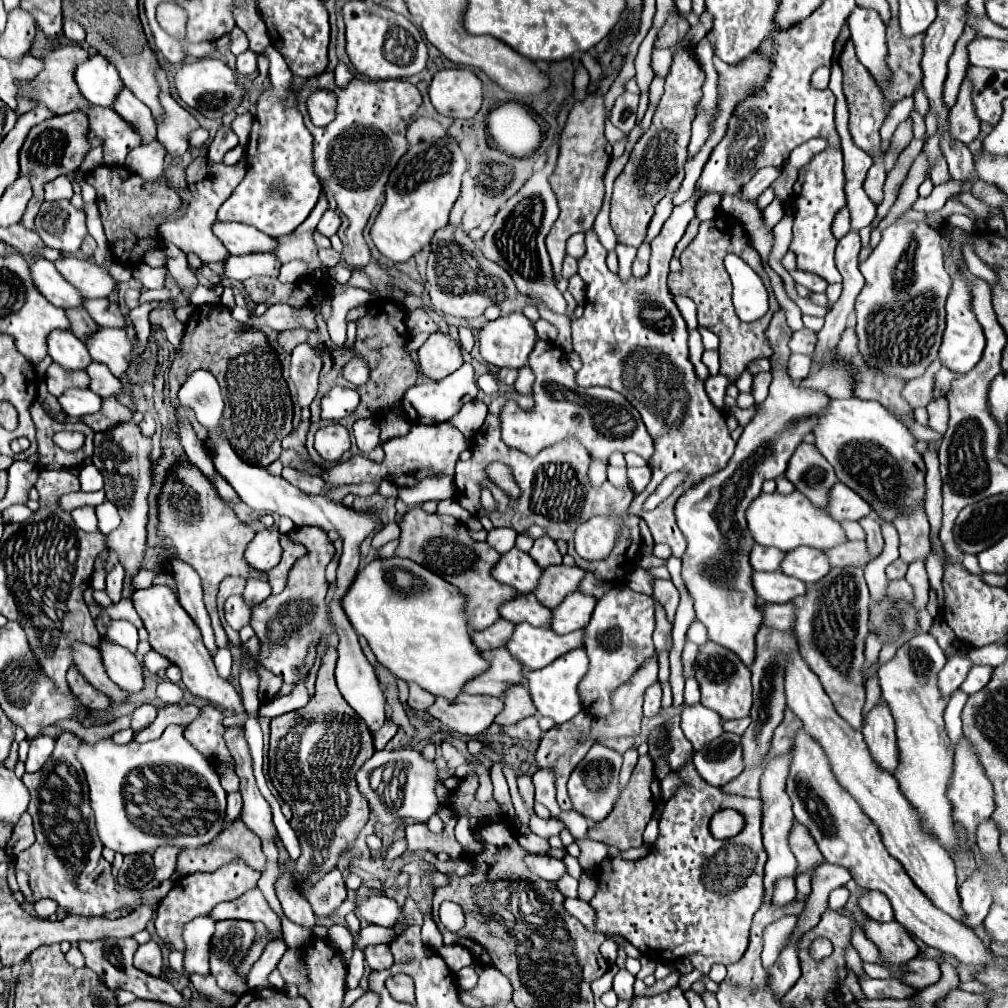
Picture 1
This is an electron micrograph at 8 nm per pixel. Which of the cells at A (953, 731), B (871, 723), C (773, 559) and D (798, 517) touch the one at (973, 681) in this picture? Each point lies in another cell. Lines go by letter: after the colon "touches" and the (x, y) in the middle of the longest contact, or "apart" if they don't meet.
A: touches (963, 691)
B: apart
C: apart
D: apart

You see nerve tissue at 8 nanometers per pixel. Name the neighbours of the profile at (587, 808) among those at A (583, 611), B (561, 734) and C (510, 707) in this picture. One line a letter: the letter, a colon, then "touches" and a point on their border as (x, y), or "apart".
A: apart
B: touches (569, 776)
C: apart

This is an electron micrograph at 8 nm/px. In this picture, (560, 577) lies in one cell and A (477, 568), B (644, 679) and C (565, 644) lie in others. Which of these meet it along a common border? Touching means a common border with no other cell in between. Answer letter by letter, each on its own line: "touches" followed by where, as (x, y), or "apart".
A: apart
B: apart
C: apart

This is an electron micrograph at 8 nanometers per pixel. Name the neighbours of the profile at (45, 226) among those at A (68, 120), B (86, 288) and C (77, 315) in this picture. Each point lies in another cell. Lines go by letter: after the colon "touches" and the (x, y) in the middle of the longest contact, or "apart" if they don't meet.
A: touches (37, 214)
B: touches (69, 254)
C: apart

